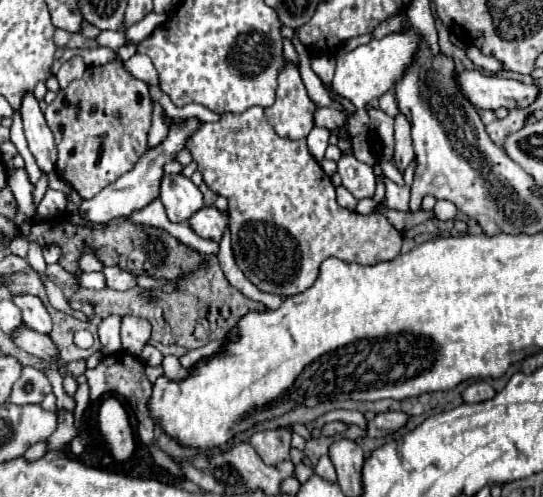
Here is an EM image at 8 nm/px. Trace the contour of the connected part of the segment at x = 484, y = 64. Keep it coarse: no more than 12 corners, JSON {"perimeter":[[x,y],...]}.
{"perimeter":[[470,45],[468,57],[476,67],[500,73],[502,61],[482,55]]}

